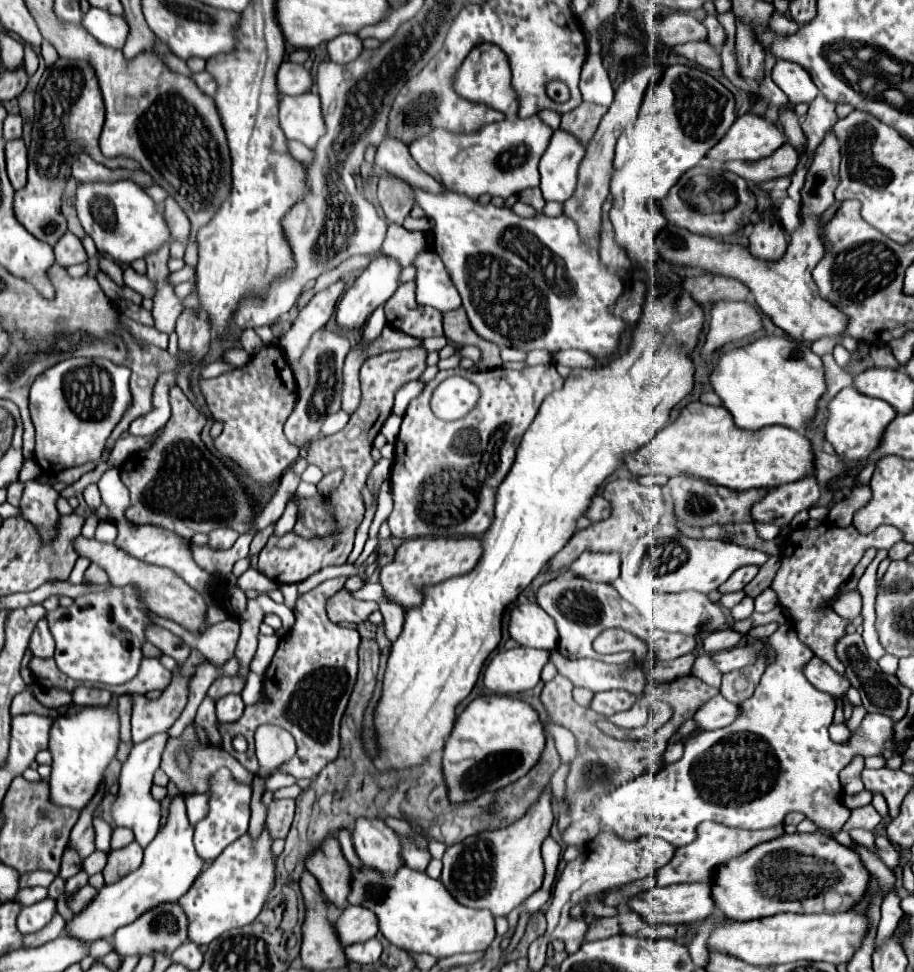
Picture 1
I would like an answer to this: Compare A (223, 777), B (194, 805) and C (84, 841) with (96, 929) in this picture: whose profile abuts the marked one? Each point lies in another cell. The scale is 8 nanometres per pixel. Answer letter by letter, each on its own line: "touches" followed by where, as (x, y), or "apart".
A: touches (194, 846)
B: touches (186, 812)
C: apart

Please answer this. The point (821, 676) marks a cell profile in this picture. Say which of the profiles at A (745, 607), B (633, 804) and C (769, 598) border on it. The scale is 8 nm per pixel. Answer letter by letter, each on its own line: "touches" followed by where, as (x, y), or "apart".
A: apart
B: touches (813, 684)
C: apart

